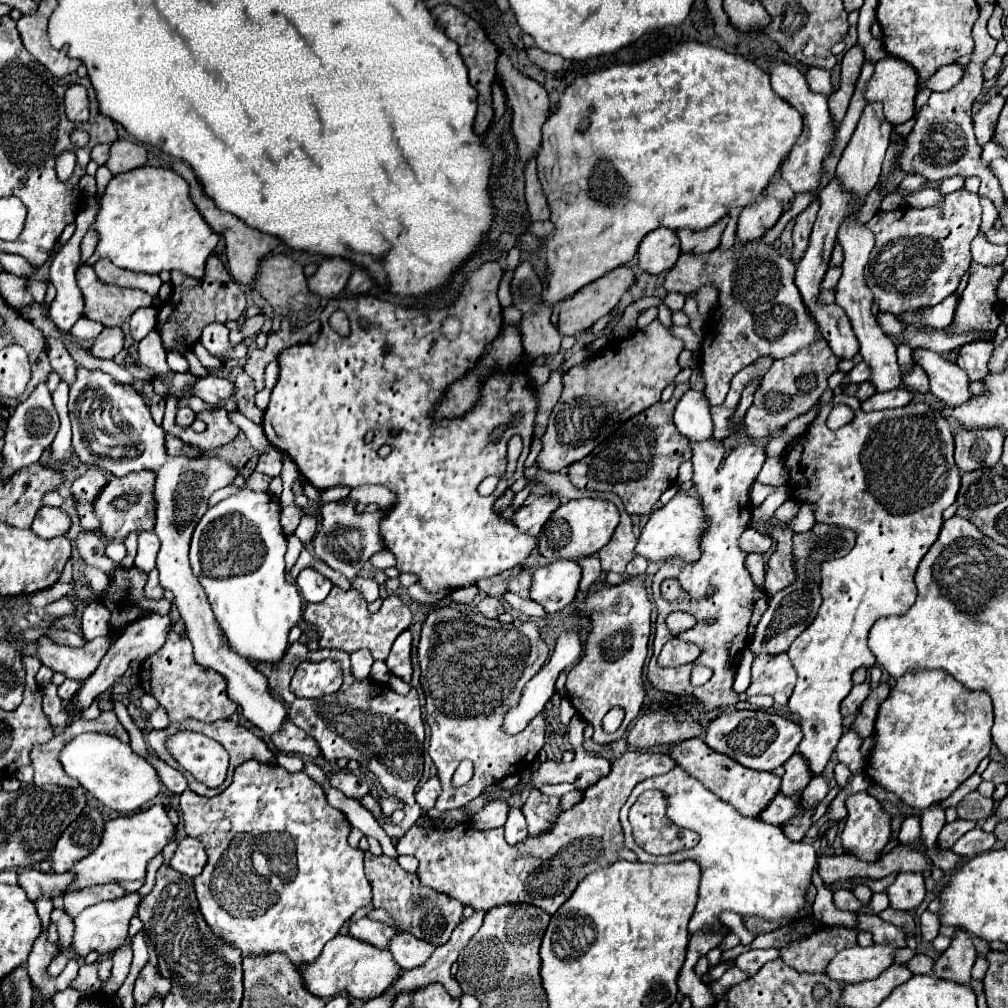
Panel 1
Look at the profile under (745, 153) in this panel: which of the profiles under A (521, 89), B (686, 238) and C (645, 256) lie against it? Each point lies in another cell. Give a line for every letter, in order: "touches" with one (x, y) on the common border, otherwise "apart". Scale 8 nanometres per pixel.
A: touches (541, 130)
B: touches (705, 227)
C: touches (650, 232)

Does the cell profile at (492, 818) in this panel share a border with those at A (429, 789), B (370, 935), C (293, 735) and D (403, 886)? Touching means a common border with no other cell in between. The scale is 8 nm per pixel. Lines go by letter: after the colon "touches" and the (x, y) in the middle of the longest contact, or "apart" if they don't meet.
A: apart
B: apart
C: apart
D: apart

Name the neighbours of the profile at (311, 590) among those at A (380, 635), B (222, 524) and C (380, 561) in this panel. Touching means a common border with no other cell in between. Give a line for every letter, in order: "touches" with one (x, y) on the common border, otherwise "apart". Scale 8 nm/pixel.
A: touches (324, 598)
B: touches (299, 592)
C: apart

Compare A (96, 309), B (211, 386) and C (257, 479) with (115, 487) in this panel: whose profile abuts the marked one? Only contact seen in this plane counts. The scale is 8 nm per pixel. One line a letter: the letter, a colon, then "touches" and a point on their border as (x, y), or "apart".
A: apart
B: apart
C: apart

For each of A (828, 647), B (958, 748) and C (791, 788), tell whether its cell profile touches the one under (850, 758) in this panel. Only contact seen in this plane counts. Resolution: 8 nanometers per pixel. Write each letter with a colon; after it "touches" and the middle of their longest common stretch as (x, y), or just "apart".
A: touches (838, 741)
B: touches (865, 764)
C: apart

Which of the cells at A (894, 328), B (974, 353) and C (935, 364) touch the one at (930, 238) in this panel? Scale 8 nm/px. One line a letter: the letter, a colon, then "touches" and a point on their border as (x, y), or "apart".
A: touches (889, 312)
B: apart
C: apart

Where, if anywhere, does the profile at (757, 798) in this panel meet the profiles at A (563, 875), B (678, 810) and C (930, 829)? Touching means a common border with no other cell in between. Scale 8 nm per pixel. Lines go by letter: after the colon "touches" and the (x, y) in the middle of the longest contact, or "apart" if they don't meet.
A: touches (672, 758)
B: touches (715, 793)
C: apart

